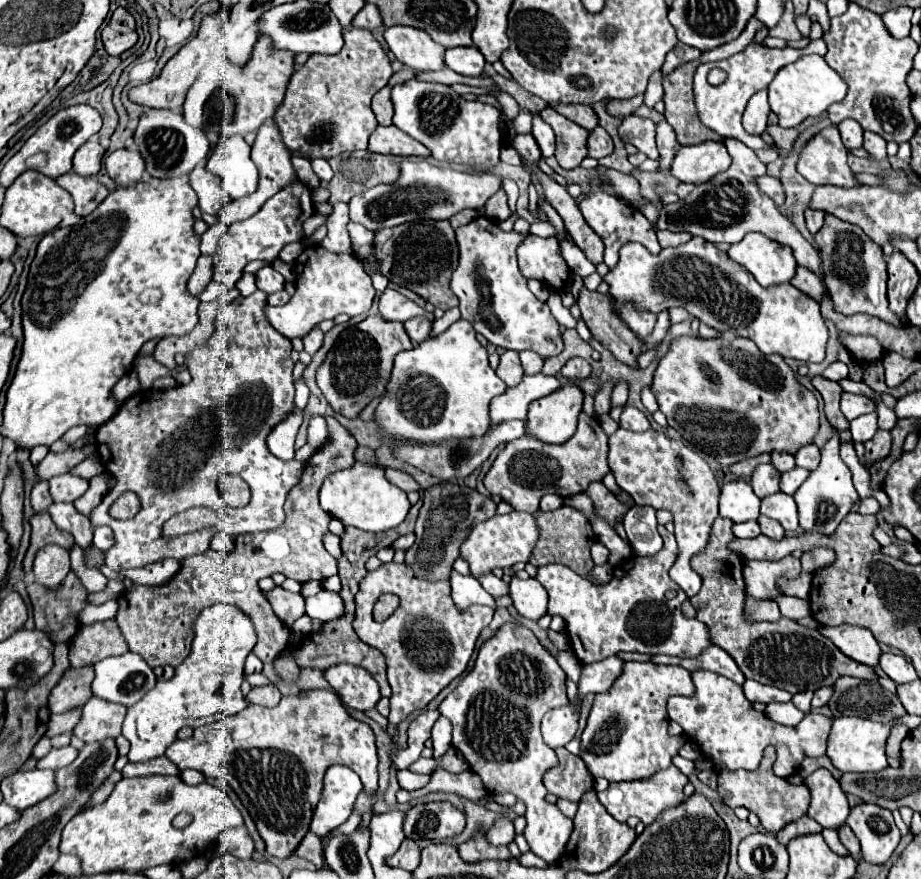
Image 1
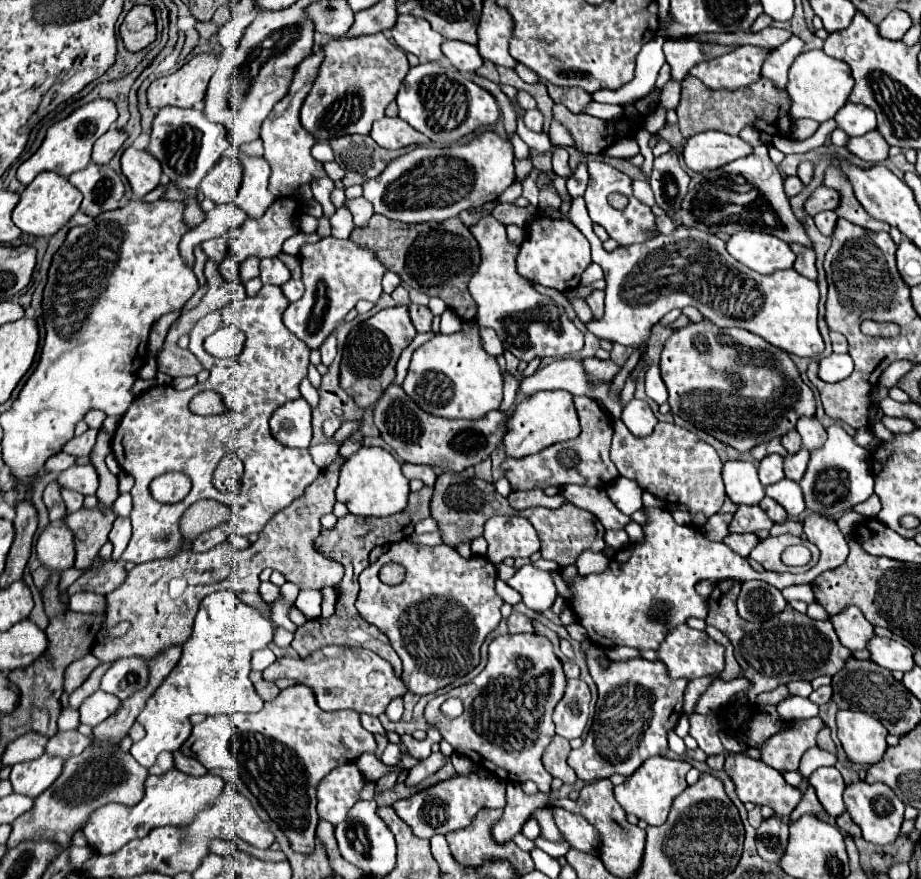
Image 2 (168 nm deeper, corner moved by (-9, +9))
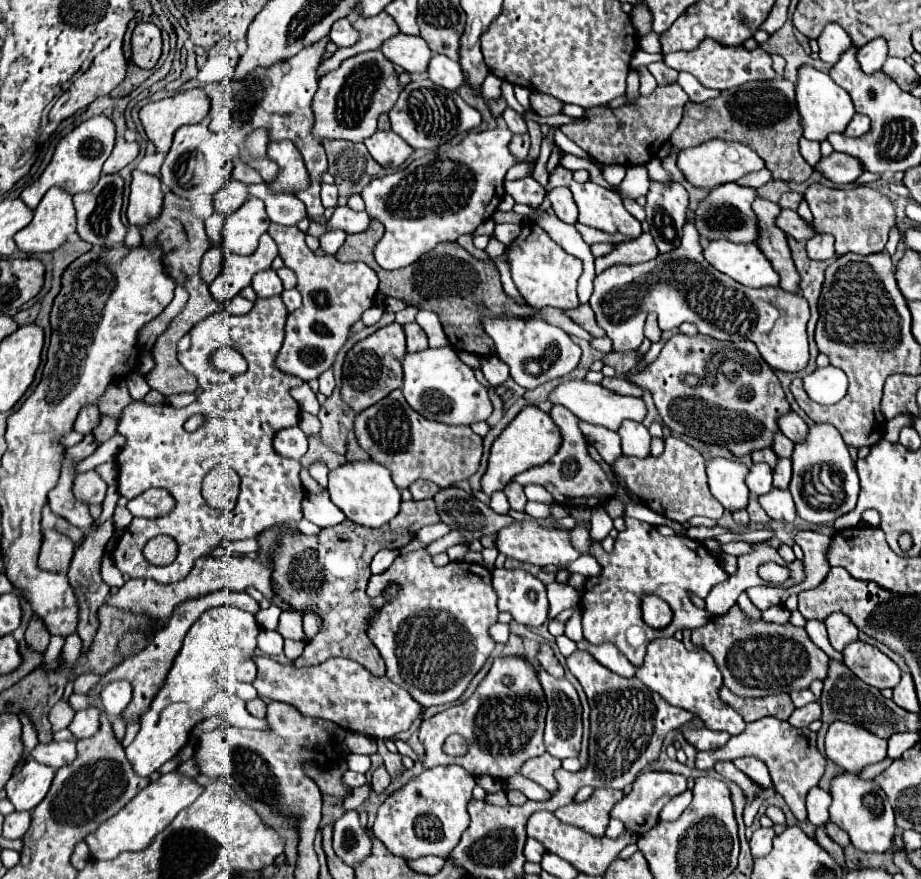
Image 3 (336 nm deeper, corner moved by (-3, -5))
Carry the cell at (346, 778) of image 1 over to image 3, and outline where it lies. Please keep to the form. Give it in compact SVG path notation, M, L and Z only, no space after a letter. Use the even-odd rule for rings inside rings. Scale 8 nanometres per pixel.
M346 771L346 773L342 775L342 783L352 789L352 787L356 787L356 785L364 785L364 783L366 783L366 775L360 775L360 773L354 773L354 771Z

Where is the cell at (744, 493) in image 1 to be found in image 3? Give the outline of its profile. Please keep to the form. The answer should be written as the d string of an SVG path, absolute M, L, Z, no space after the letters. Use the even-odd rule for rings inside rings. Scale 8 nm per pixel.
M712 459L706 467L712 495L728 511L740 511L748 505L746 475L748 469L736 459Z

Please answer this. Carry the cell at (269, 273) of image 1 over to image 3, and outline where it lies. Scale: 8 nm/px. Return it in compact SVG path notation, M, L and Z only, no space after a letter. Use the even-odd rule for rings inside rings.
M274 269L256 273L254 279L252 279L252 289L256 291L258 297L276 297L284 291L282 281L280 281L280 277L276 275Z

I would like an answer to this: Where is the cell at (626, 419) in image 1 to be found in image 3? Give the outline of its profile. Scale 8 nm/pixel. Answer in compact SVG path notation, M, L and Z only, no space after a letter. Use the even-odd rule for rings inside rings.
M626 419L620 425L618 435L622 439L624 455L632 455L632 457L648 457L650 455L650 433L642 423Z

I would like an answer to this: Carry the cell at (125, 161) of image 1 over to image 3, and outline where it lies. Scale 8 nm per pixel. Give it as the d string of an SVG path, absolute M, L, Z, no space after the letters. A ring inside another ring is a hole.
M138 169L132 171L130 199L128 199L128 221L134 225L144 225L162 211L164 193L160 189L160 179Z

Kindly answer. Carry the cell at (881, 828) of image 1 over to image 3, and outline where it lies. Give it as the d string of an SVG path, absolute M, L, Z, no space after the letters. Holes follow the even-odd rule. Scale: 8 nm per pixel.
M842 773L836 779L832 779L830 785L832 805L830 805L830 819L842 827L856 849L866 853L884 853L892 849L894 843L894 811L880 787L876 787L874 781L862 781L858 775Z

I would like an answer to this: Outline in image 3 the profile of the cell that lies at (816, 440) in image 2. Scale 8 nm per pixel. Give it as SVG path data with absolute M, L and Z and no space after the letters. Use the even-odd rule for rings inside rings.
M794 411L788 413L788 415L784 415L784 417L780 417L778 425L780 425L780 431L782 431L790 441L794 441L794 443L804 443L806 435L808 435L808 425L806 425L806 423L802 421L802 417L798 417Z

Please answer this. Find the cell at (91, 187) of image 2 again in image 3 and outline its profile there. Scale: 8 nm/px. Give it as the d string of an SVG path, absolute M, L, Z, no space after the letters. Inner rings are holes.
M102 175L94 189L74 195L72 201L76 207L76 231L84 241L92 243L94 247L112 247L124 241L126 225L120 221L122 191L124 181L120 175Z

